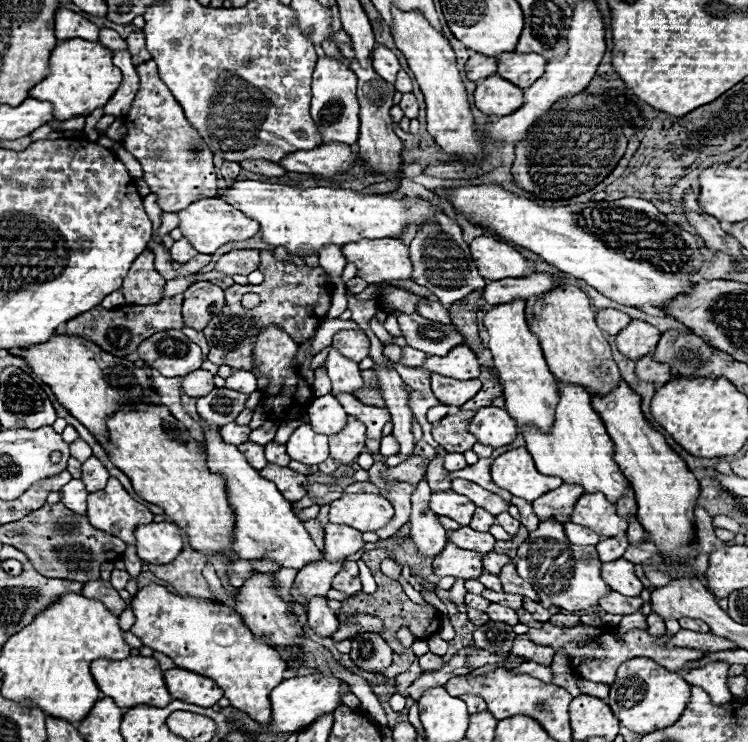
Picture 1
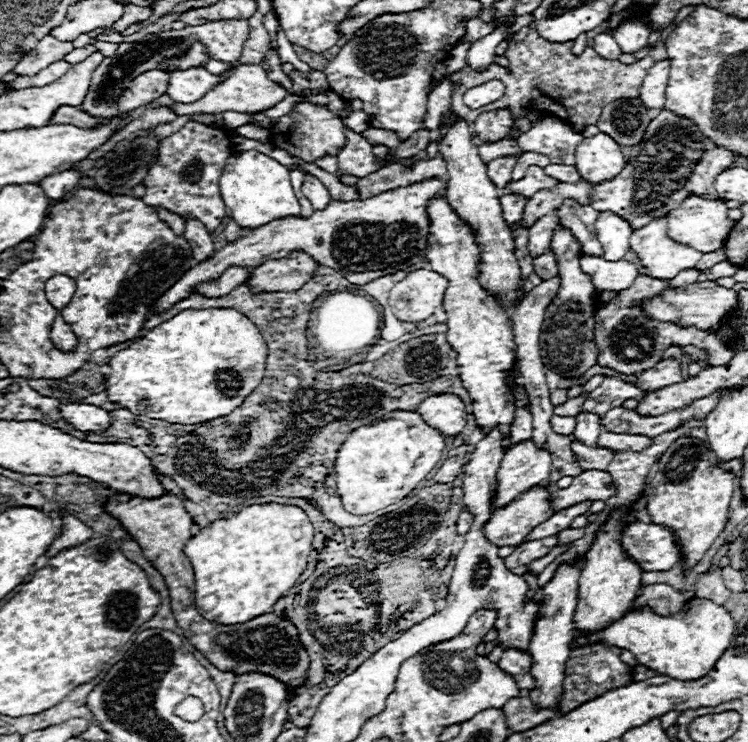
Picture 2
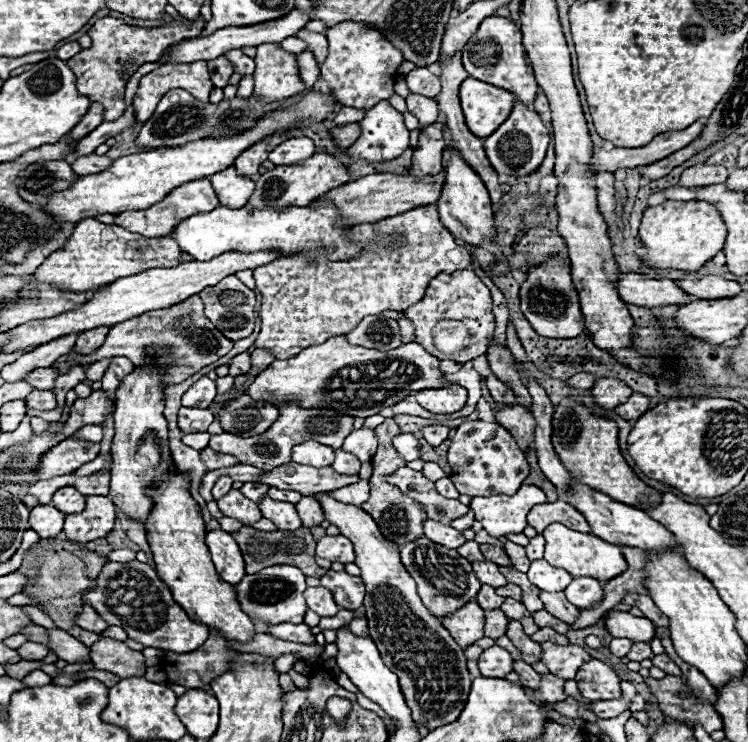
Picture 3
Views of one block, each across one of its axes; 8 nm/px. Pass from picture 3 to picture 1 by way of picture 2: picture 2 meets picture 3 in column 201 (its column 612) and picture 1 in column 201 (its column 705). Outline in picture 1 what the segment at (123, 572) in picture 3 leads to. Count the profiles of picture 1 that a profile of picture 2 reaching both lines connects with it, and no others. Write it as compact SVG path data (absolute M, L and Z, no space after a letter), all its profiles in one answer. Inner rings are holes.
M148 584L140 588L132 600L132 610L136 616L136 622L130 628L130 632L136 634L144 646L170 656L178 668L184 668L214 680L226 692L226 698L232 702L234 708L244 710L246 714L252 714L252 718L256 718L258 722L268 722L268 690L276 686L276 682L284 680L284 672L288 670L288 666L276 650L272 650L266 642L256 638L248 626L244 626L244 620L240 614L236 614L232 608L220 602L170 594L164 586L158 586L158 584Z

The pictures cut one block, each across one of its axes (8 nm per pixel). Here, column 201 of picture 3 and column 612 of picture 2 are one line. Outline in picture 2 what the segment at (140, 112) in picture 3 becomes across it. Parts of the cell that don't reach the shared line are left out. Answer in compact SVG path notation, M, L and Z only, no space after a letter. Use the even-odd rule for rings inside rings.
M534 20L530 22L530 34L526 36L526 40L522 42L510 42L508 50L504 52L504 56L508 58L510 66L508 70L498 66L498 64L490 64L486 70L478 72L472 66L464 66L462 70L458 70L456 74L452 74L452 108L456 114L460 114L468 124L474 122L478 118L478 114L482 112L490 112L490 110L498 110L498 108L508 108L512 114L512 120L522 118L522 114L528 112L538 112L540 118L544 116L552 116L558 118L562 122L566 122L568 126L572 126L578 132L584 132L588 126L598 122L600 110L604 104L618 100L618 98L630 98L630 96L638 96L640 94L640 86L644 80L644 74L648 72L648 68L656 62L666 58L666 50L662 42L656 42L648 56L634 62L634 64L620 64L618 60L610 62L600 58L590 46L584 48L584 52L580 56L572 54L572 46L574 42L546 42L538 30L534 30ZM490 80L502 80L506 86L506 94L496 100L490 102L482 108L468 108L462 102L462 96L466 90L490 82Z

